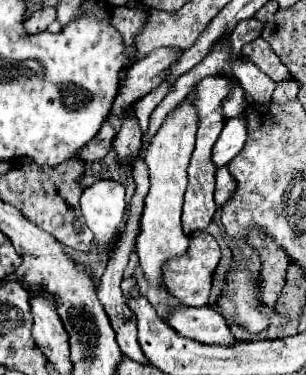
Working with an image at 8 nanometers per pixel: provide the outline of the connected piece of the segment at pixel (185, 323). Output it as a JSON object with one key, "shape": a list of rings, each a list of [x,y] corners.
{"shape":[[[182,307],[170,309],[166,323],[182,337],[194,339],[204,345],[234,345],[236,339],[226,327],[226,321],[218,317],[214,309],[206,307]]]}

